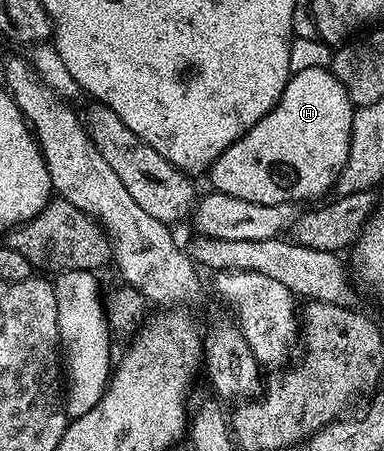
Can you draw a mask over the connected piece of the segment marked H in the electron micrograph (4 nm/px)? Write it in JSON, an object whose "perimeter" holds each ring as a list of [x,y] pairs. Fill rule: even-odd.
{"perimeter":[[[307,68],[304,72],[293,72],[286,82],[284,92],[280,96],[280,100],[273,108],[266,113],[265,116],[257,122],[244,136],[240,136],[233,144],[228,147],[217,160],[208,167],[208,175],[210,174],[210,182],[215,191],[219,194],[227,194],[228,196],[236,196],[240,200],[252,200],[256,204],[280,204],[281,202],[299,203],[300,198],[318,198],[326,189],[333,187],[338,181],[340,172],[346,167],[348,160],[348,148],[350,147],[350,137],[352,136],[352,120],[354,119],[354,111],[356,107],[350,101],[348,92],[344,88],[344,84],[340,84],[340,80],[336,80],[336,76],[329,68]]]}

